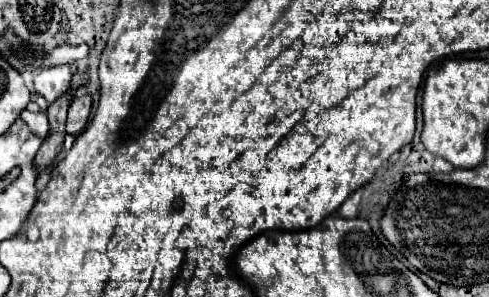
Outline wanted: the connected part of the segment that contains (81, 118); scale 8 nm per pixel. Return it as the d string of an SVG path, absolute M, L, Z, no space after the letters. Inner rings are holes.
M85 94L81 98L73 98L69 106L69 116L67 116L67 134L77 136L79 132L83 132L83 128L87 126L89 114L91 114L91 96Z

